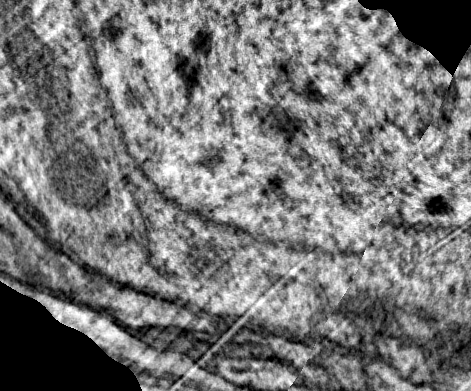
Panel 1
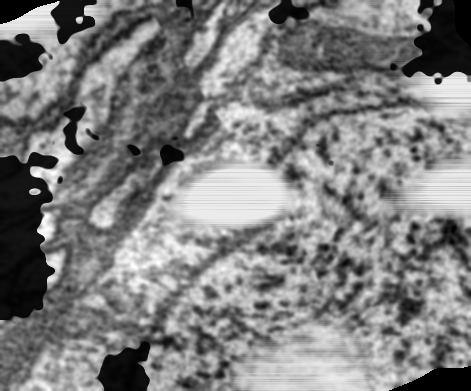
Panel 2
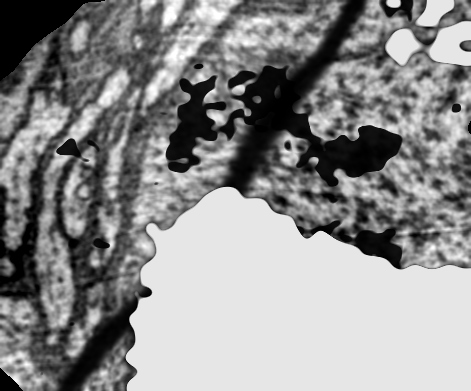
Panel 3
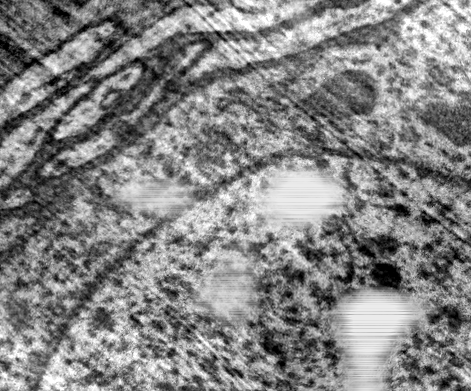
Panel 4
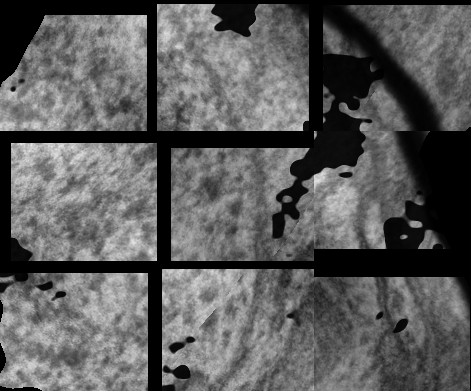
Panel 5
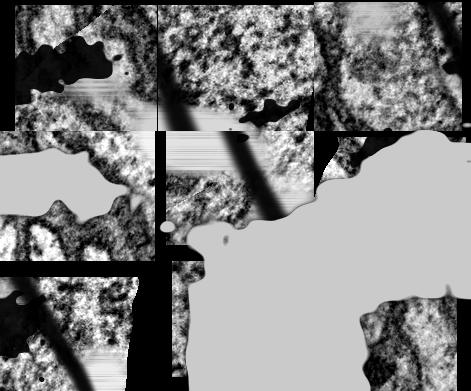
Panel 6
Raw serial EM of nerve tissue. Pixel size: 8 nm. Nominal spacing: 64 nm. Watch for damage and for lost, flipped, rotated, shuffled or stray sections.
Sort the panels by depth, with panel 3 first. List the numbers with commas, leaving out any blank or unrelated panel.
3, 4, 1, 5, 2, 6

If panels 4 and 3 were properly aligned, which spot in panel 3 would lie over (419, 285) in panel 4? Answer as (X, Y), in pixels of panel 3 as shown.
(423, 184)

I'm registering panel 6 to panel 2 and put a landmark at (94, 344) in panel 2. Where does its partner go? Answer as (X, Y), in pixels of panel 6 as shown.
(16, 381)

